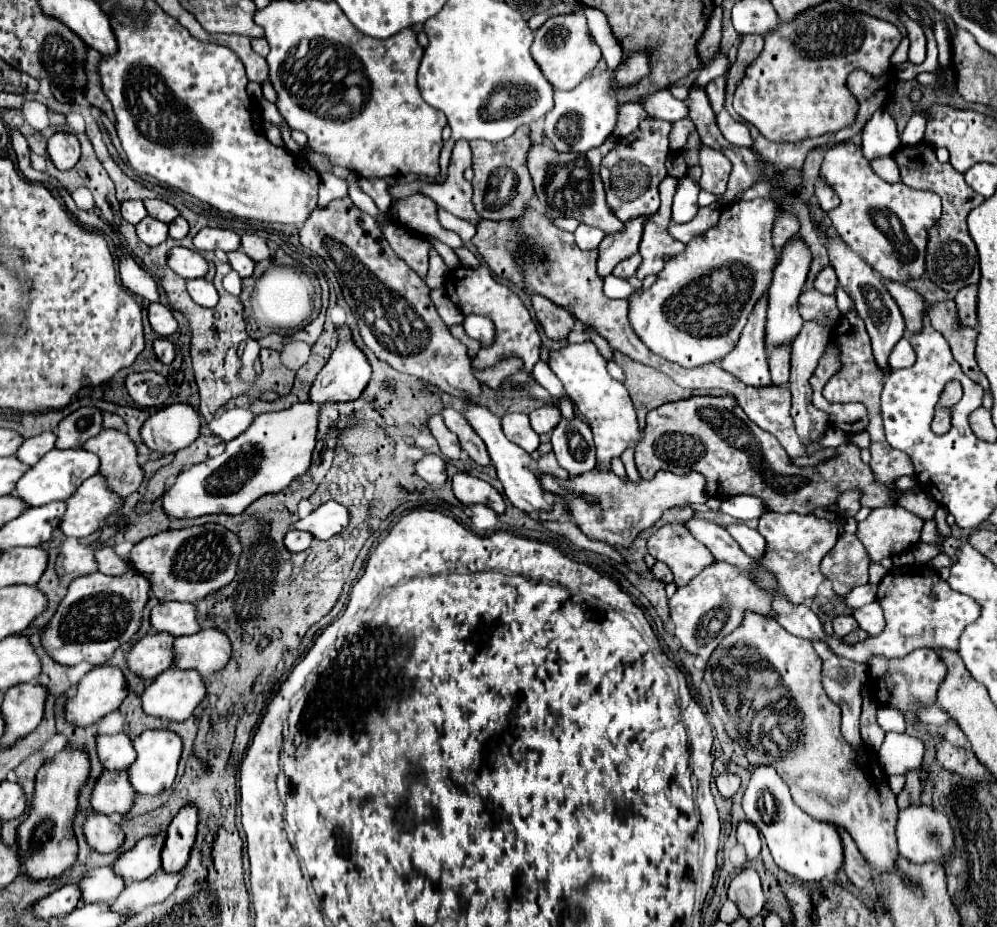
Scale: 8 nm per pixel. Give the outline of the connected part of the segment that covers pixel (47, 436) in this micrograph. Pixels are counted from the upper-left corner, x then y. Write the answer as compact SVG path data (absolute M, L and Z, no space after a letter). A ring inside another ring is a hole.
M41 433L31 439L25 439L23 445L17 449L17 459L29 467L33 467L47 451L55 447L55 435L53 433Z

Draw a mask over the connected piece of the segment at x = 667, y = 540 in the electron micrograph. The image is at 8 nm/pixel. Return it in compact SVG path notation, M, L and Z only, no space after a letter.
M667 523L657 529L649 537L647 549L657 561L669 565L677 585L687 585L687 581L691 581L699 569L713 561L707 547L691 539L691 533L687 533L687 529L679 523Z

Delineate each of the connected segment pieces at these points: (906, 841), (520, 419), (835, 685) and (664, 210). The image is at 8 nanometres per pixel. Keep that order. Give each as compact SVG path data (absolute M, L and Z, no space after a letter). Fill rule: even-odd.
M911 805L903 811L899 811L899 825L897 825L897 843L899 851L905 859L913 863L925 863L925 861L939 861L945 863L945 857L953 851L953 833L949 827L947 817L943 813L935 811L933 807L925 805Z
M507 413L501 417L503 433L509 441L517 443L527 453L533 453L539 447L539 435L531 429L529 417L523 413Z
M813 643L813 649L817 651L817 655L823 661L823 689L827 693L827 697L831 697L831 701L835 701L841 709L843 709L843 737L853 745L853 747L861 747L863 739L859 733L859 715L861 715L861 685L867 681L869 673L867 667L861 663L853 663L847 659L839 659L835 657L827 645L823 643Z
M667 177L659 185L661 187L661 209L655 213L655 221L651 221L651 225L647 225L647 229L643 231L643 239L639 245L639 253L643 257L637 269L639 281L651 273L659 273L665 265L667 255L682 253L686 247L686 244L681 241L675 241L667 231L667 225L671 221L671 203L675 195L675 185L677 185L677 179L673 177Z

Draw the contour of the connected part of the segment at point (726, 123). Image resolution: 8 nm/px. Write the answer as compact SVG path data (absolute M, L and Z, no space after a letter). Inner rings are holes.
M723 109L719 115L717 115L717 125L723 133L723 137L735 145L741 145L741 147L749 147L751 145L751 135L749 135L749 129L745 123L741 121L735 121L727 109Z

